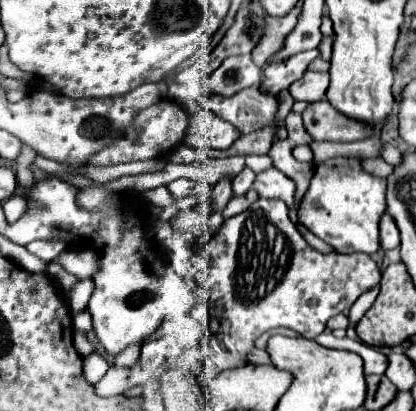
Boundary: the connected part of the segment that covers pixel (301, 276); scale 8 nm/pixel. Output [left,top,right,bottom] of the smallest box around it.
[190,198,380,368]

